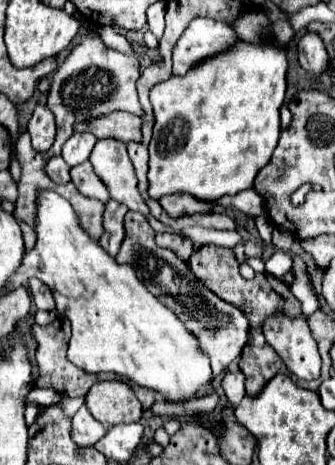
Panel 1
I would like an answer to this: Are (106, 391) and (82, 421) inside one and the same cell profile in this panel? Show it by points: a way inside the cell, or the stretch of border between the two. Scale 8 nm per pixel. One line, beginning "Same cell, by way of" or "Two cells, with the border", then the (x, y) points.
Two cells, with the border (84, 403), (90, 410), (90, 413), (93, 415), (93, 418), (101, 422), (101, 424), (104, 424), (106, 427), (108, 427)

